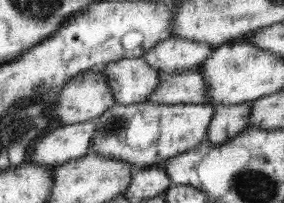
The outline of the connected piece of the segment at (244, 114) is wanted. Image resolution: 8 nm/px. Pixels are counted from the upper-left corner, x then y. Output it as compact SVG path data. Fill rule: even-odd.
M248 103L216 106L214 117L206 131L206 141L216 146L241 134L242 130L248 128L250 110L251 106Z

